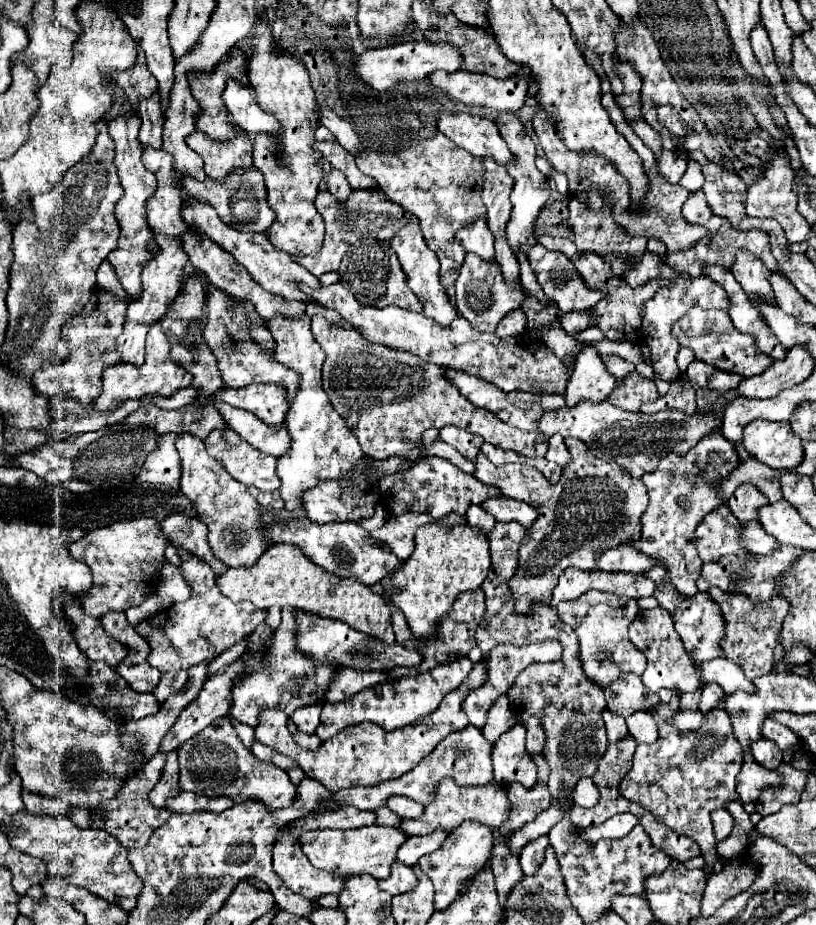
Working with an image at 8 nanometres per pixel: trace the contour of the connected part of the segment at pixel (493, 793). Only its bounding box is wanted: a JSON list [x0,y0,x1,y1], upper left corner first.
[403,780,511,836]

